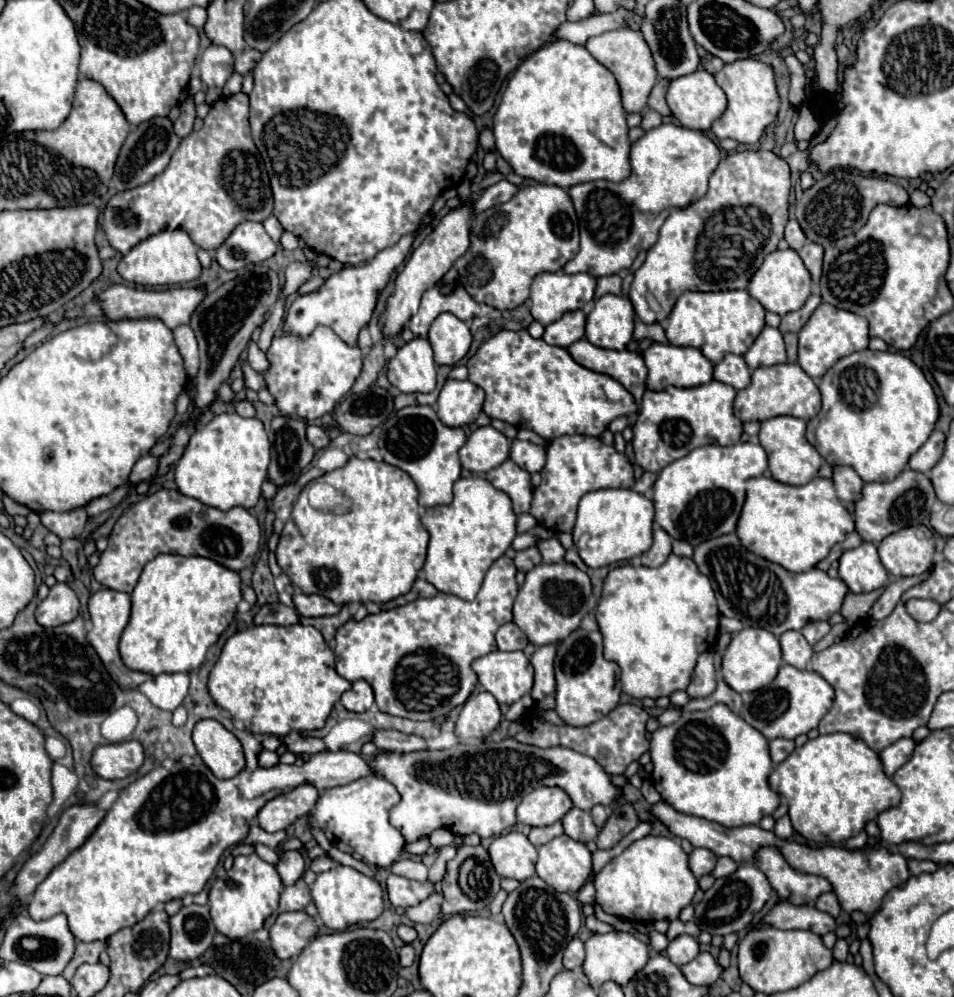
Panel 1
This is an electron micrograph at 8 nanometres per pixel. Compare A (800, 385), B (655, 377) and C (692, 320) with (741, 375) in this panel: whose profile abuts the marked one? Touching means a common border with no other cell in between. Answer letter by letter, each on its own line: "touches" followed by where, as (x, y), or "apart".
A: touches (749, 383)
B: touches (713, 371)
C: touches (728, 354)

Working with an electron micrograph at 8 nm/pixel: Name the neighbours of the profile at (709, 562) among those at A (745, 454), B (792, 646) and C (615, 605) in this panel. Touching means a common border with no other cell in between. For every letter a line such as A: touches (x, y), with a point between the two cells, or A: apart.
A: touches (714, 538)
B: touches (789, 630)
C: touches (710, 583)

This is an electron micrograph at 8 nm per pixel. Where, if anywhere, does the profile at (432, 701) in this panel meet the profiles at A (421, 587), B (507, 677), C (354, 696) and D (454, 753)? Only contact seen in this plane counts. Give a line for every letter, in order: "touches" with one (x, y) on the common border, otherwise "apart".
A: touches (411, 601)
B: touches (478, 658)
C: touches (369, 686)
D: apart

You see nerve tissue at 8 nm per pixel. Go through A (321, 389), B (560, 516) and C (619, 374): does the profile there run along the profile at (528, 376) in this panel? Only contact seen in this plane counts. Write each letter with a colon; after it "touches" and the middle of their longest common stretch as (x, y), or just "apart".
A: apart
B: touches (575, 434)
C: touches (605, 374)

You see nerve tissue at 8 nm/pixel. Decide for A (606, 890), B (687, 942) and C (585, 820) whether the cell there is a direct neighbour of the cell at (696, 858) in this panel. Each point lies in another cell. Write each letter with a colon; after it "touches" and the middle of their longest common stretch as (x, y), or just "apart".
A: touches (690, 868)
B: apart
C: apart

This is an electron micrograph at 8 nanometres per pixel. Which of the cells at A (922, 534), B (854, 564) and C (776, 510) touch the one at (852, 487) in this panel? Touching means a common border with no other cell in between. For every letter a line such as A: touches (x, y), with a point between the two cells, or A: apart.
A: apart
B: apart
C: touches (837, 493)

